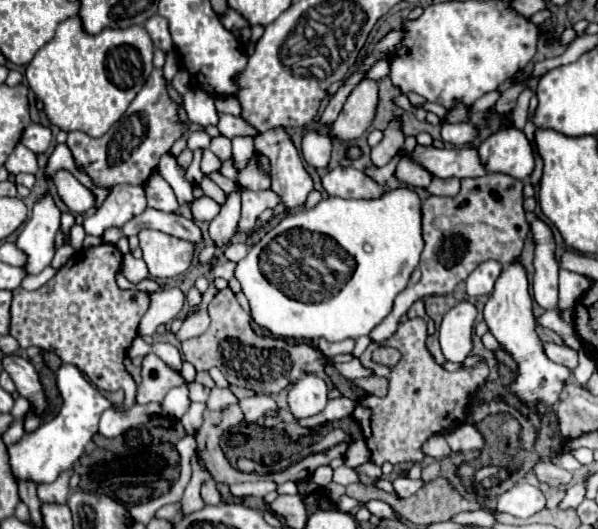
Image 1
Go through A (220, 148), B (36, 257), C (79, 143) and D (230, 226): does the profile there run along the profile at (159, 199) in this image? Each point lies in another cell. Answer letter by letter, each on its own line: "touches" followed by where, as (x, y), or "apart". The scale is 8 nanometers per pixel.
A: apart
B: apart
C: touches (148, 178)
D: apart

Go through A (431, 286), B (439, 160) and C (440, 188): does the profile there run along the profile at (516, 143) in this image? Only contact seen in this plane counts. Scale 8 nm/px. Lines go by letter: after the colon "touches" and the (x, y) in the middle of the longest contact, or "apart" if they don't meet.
A: touches (507, 174)
B: touches (482, 162)
C: apart

